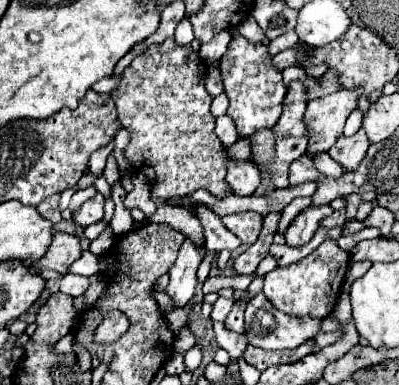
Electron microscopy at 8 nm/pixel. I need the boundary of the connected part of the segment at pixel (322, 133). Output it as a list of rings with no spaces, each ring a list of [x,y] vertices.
[[[362,88],[340,90],[330,96],[322,96],[308,102],[304,118],[310,134],[308,154],[314,156],[332,148],[332,144],[342,136],[342,128],[348,114],[358,108],[362,92]]]

